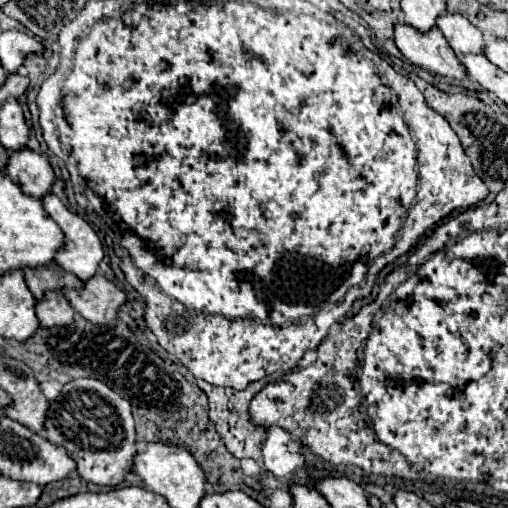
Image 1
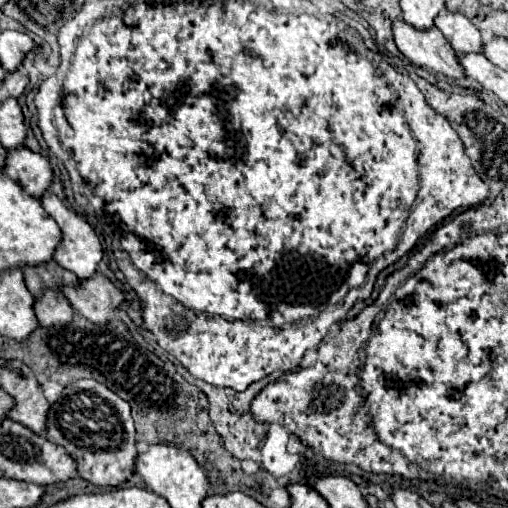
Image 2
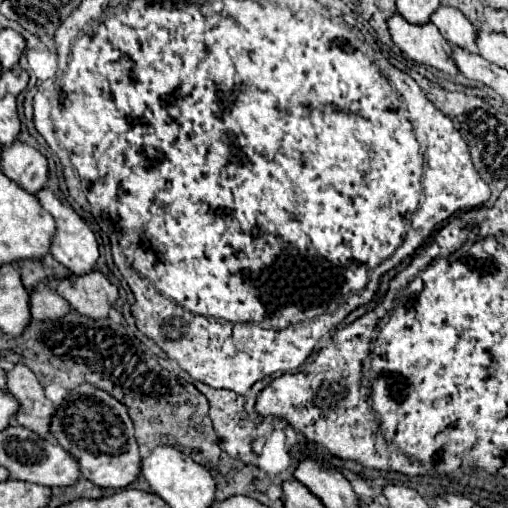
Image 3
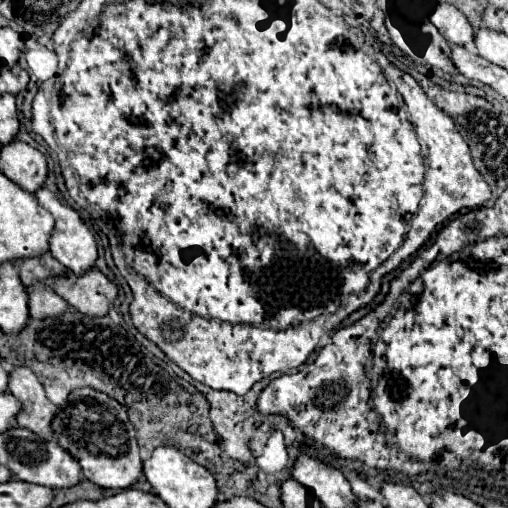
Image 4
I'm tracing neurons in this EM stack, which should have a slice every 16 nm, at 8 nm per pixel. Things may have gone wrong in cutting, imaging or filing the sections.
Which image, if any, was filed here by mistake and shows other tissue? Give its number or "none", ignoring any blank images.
none

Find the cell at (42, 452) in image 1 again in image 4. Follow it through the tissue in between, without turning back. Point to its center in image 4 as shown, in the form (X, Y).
(30, 459)

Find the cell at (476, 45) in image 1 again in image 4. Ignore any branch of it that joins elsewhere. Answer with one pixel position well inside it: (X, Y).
(453, 25)

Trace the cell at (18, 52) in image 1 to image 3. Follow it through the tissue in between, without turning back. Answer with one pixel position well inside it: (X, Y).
(10, 44)

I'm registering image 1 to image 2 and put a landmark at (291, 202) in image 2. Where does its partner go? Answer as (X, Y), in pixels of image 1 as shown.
(291, 202)

